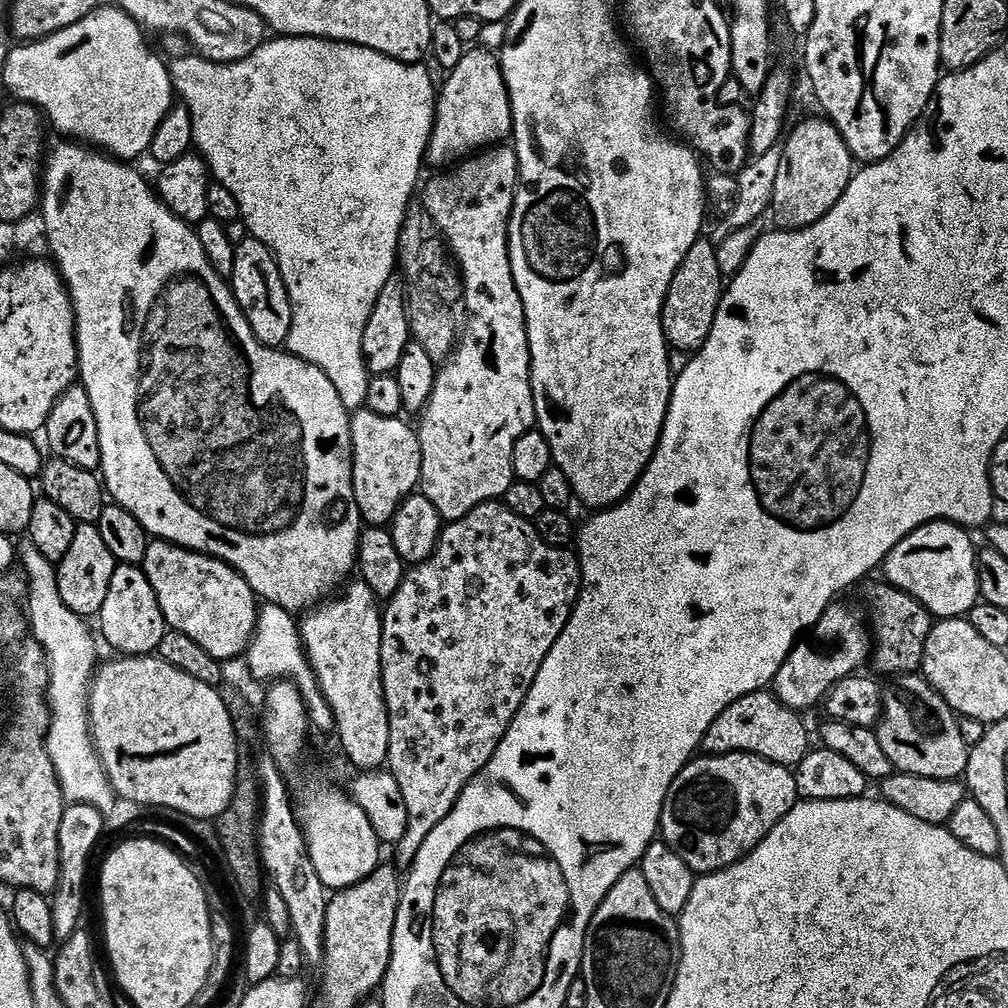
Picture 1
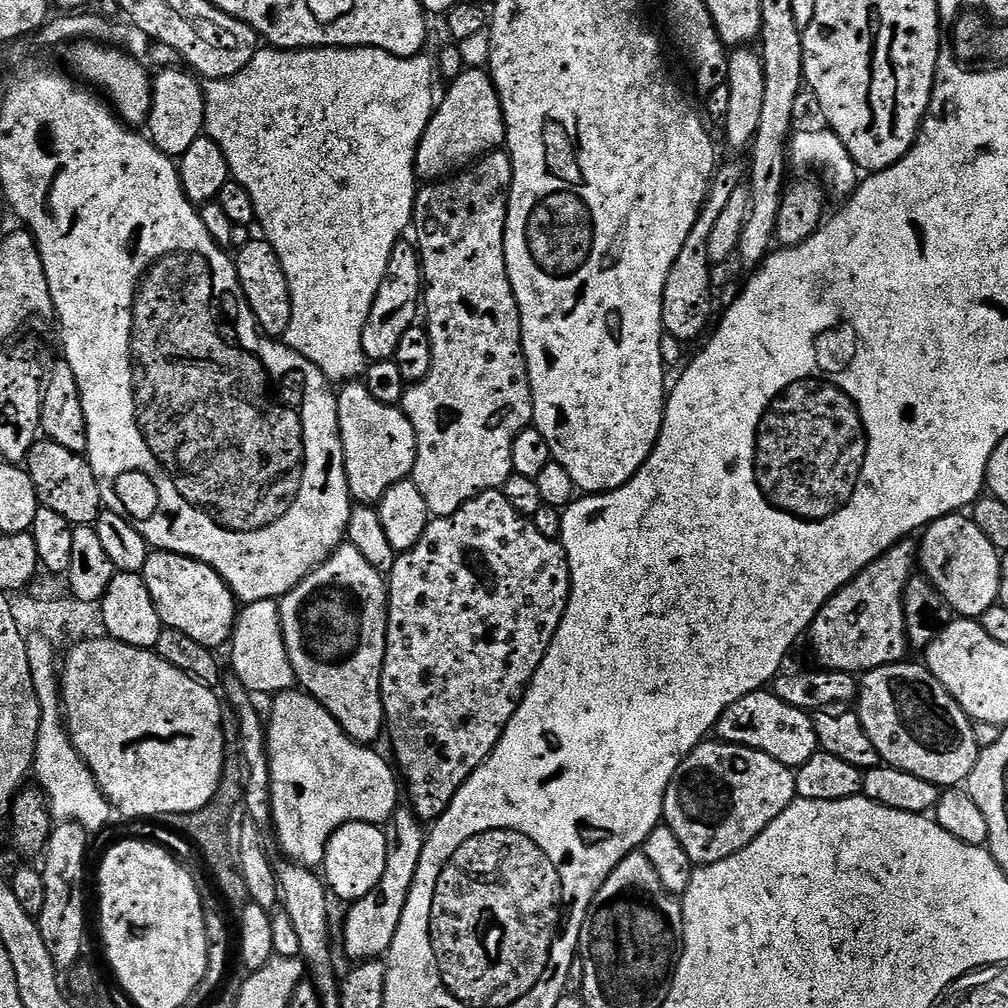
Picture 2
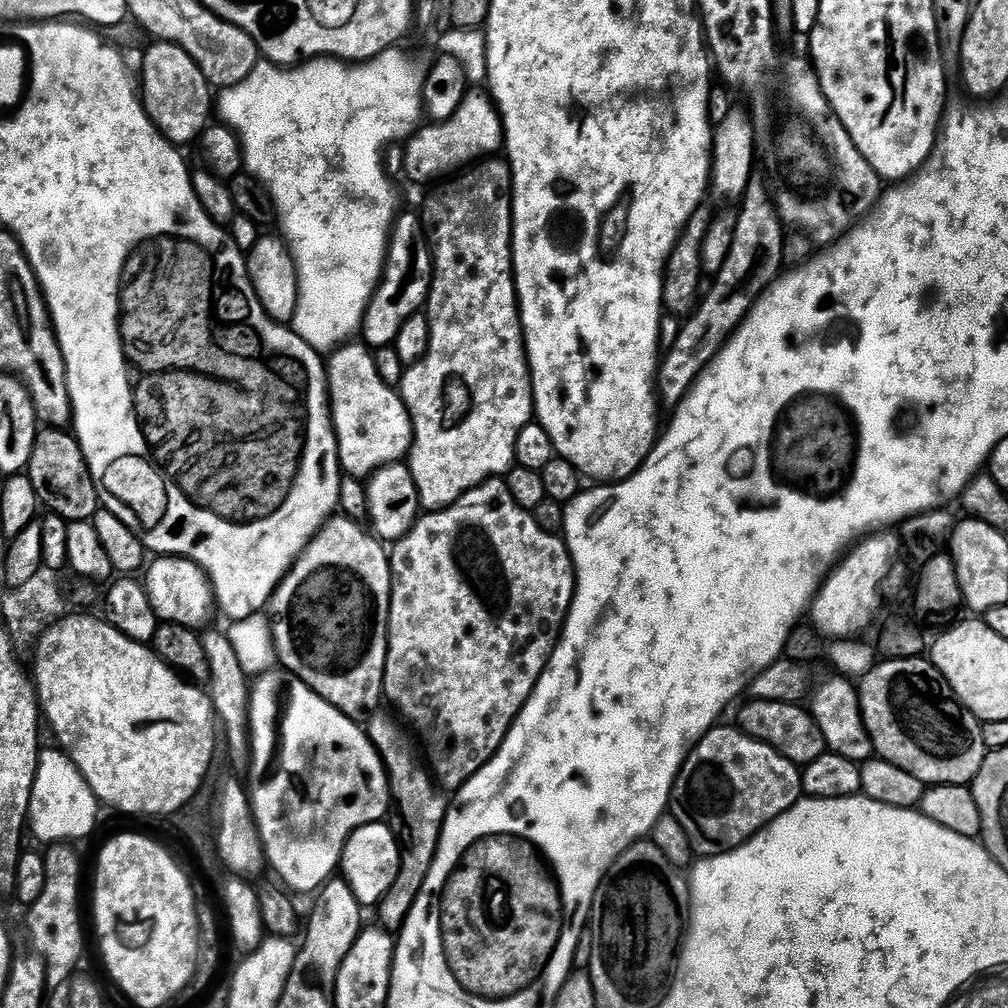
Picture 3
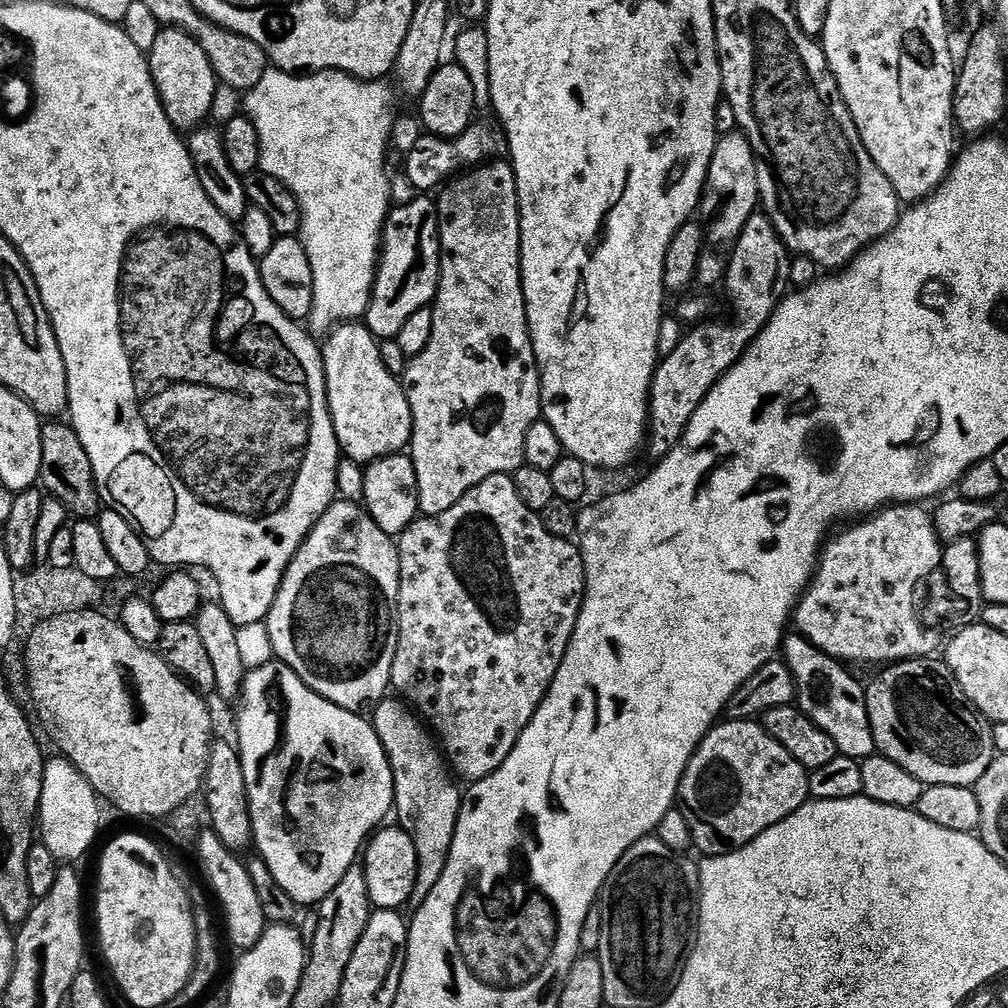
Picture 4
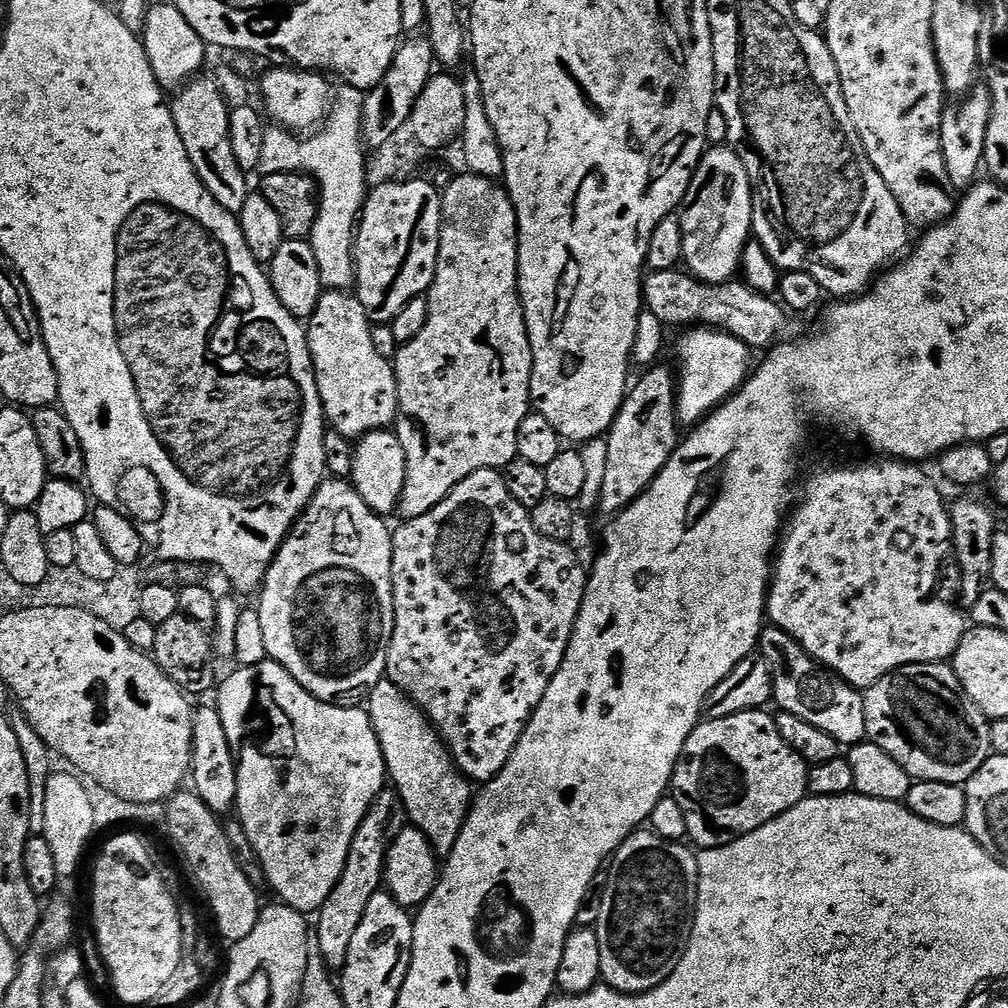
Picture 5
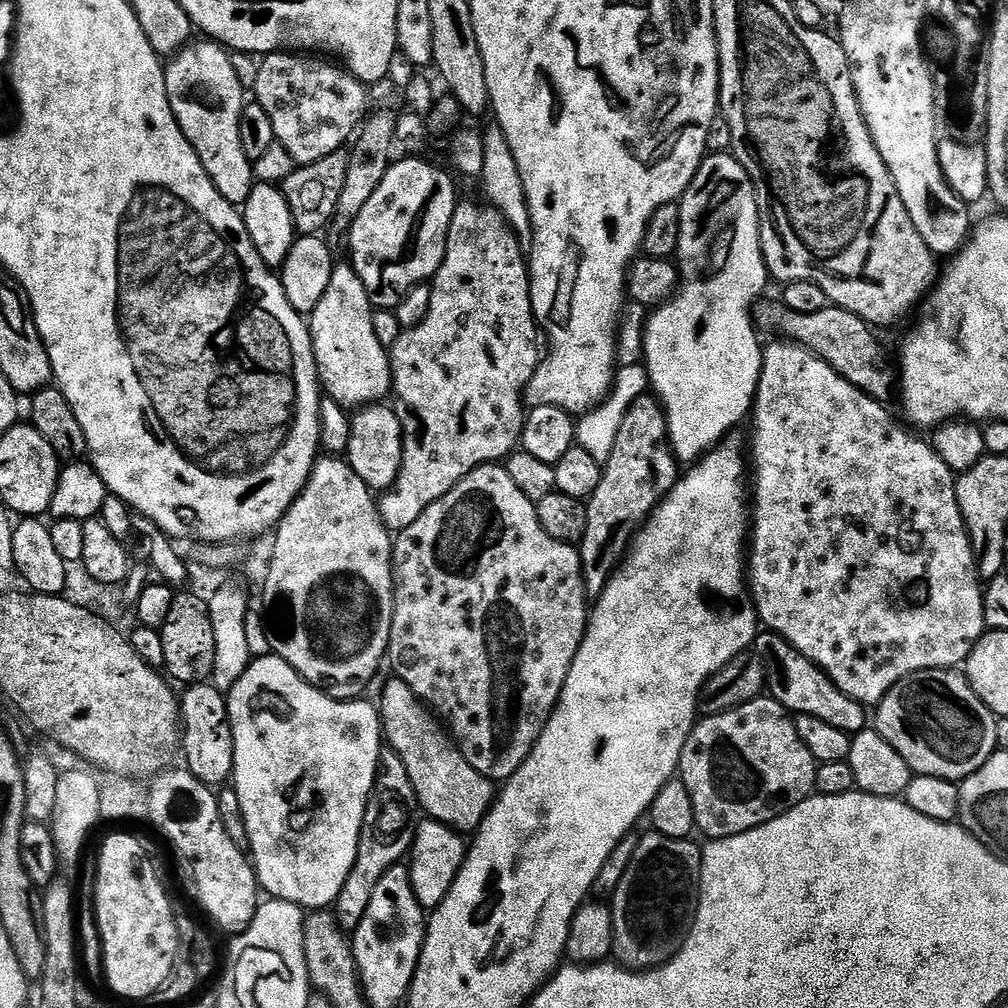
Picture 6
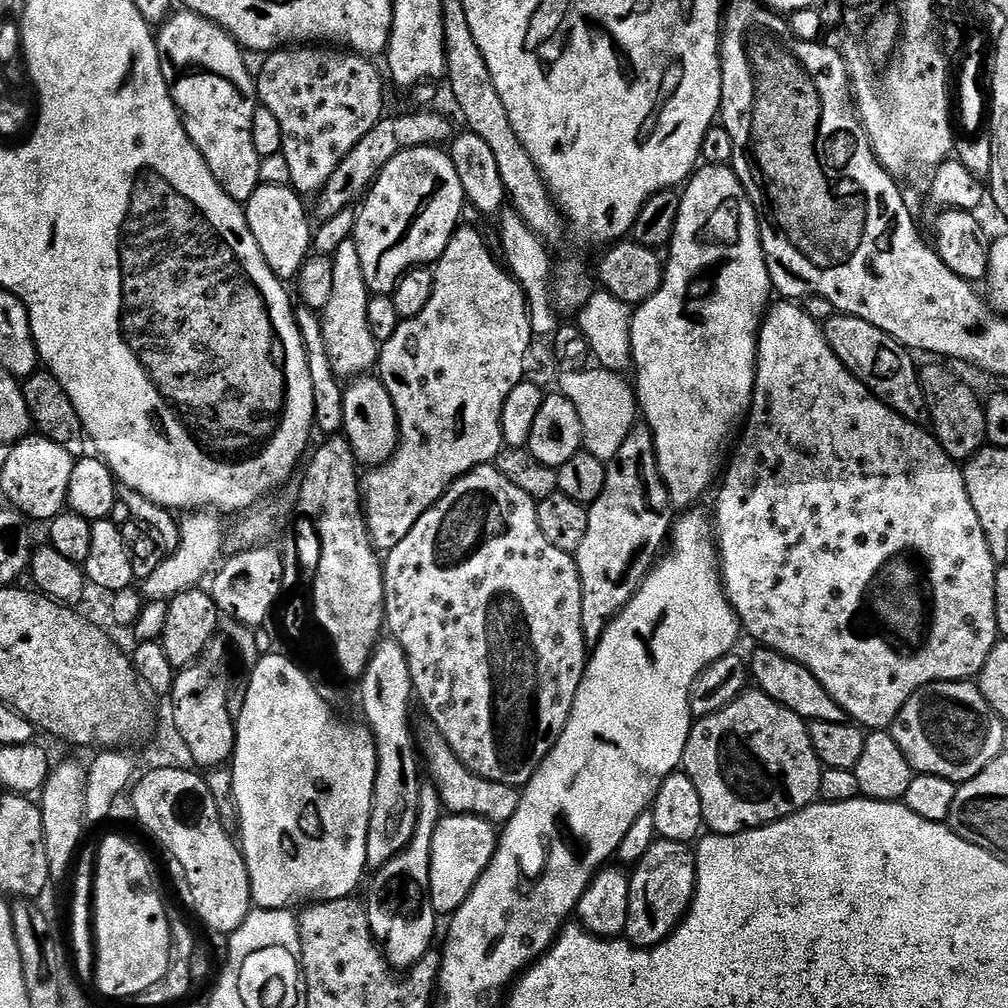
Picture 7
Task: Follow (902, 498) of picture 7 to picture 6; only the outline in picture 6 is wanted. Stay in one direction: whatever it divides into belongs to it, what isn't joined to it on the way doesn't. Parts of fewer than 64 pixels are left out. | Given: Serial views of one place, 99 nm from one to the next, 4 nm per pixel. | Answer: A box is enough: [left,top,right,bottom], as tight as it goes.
[746,342,986,706]

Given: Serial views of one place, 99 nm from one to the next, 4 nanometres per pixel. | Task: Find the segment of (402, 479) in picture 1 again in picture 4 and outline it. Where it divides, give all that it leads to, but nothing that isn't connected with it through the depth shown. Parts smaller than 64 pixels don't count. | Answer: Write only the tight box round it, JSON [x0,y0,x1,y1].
[322,322,412,466]

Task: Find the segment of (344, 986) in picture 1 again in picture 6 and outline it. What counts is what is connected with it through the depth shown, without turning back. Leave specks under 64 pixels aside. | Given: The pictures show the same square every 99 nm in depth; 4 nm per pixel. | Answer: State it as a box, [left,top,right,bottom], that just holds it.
[378,678,494,833]

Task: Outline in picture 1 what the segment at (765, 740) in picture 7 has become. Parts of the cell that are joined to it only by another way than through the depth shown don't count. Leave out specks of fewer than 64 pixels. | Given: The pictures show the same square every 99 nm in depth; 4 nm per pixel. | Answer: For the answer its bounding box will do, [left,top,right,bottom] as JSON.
[659,752,797,872]

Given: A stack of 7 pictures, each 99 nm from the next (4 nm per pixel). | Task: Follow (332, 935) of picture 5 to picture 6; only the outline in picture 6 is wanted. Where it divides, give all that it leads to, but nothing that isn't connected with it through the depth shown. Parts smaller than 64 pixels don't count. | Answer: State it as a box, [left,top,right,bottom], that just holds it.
[334,751,418,930]

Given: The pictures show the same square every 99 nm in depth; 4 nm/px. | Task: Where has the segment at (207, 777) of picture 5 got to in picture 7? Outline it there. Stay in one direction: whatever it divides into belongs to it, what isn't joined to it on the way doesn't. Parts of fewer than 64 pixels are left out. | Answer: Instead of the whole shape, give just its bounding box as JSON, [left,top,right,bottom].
[172,639,236,770]

